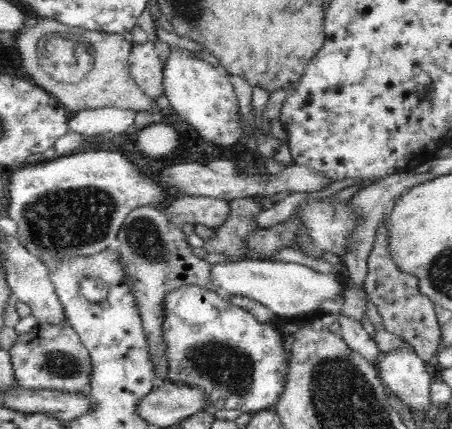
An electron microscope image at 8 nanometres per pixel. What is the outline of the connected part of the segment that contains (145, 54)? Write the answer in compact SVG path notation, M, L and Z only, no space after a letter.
M150 41L134 44L128 58L129 68L144 95L156 100L164 93L163 64L160 62L156 47Z

